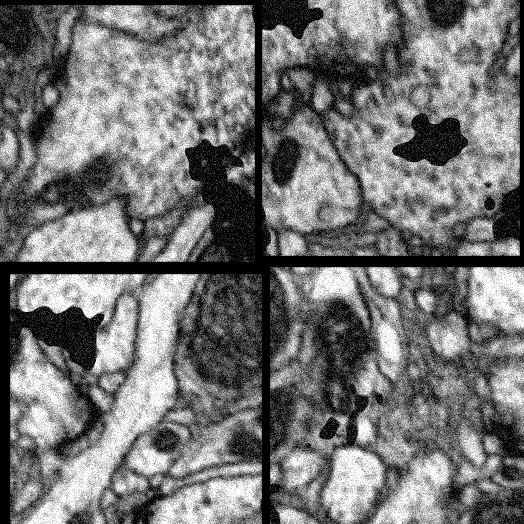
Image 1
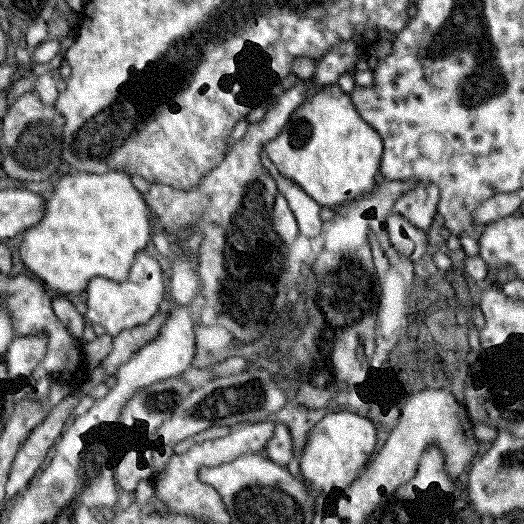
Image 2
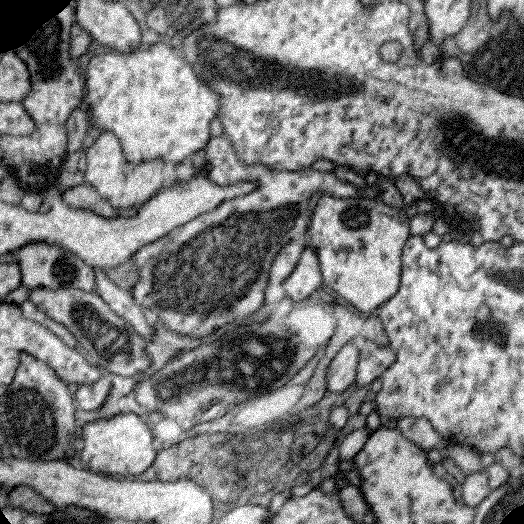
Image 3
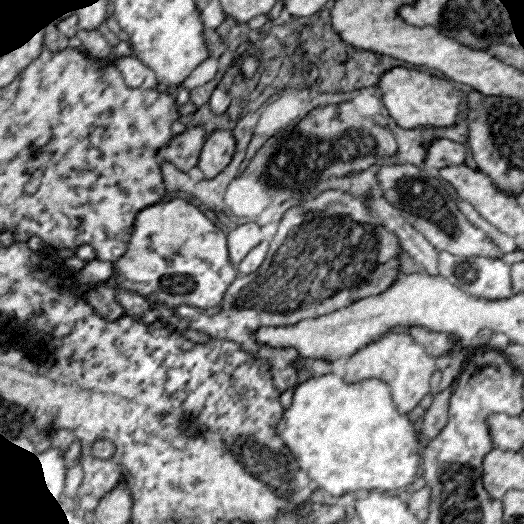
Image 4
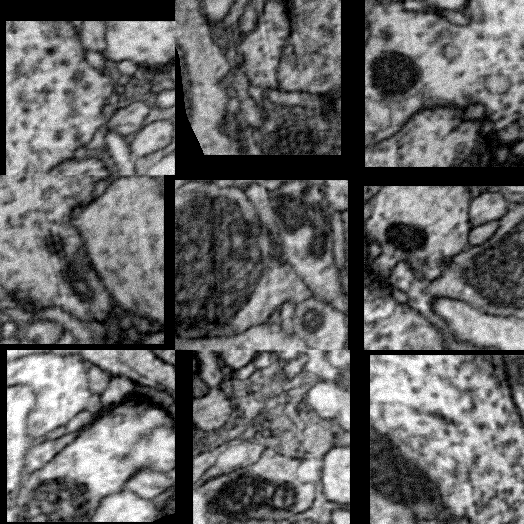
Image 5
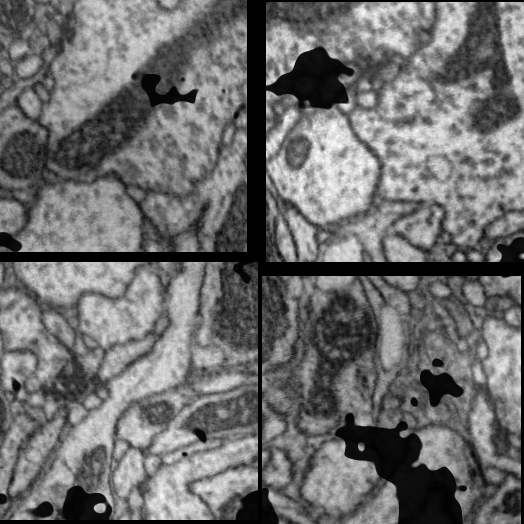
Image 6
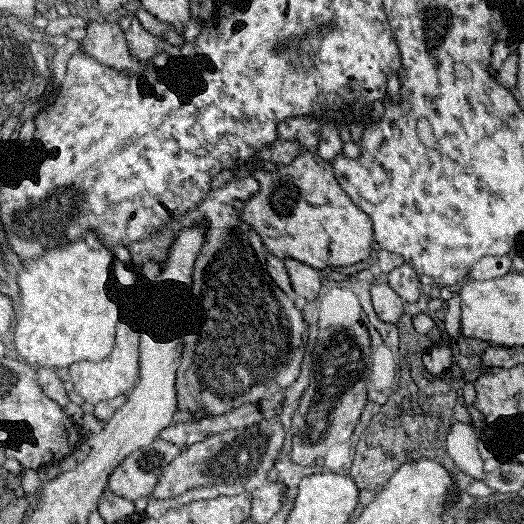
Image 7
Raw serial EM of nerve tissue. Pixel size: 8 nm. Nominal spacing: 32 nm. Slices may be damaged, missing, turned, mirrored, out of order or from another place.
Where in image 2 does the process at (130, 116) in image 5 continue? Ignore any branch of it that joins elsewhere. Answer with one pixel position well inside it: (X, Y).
(419, 205)

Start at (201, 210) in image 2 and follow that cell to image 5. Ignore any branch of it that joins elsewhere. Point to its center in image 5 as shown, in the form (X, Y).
(200, 262)

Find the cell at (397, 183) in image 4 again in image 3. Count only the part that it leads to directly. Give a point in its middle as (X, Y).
(108, 342)

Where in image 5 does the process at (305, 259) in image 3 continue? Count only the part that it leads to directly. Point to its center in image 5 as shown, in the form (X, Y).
(493, 204)

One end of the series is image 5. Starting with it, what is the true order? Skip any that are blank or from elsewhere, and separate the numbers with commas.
5, 1, 7, 4, 3, 6, 2

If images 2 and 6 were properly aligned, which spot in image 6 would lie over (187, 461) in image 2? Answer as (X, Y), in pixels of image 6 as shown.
(174, 472)

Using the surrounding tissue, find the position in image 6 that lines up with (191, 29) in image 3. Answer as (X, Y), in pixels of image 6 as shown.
(39, 157)

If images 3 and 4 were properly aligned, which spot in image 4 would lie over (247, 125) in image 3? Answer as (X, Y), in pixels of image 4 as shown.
(258, 397)

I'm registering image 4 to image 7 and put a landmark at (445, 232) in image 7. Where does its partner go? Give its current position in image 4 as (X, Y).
(118, 134)

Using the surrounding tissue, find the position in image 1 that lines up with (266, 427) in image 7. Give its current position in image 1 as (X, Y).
(280, 397)

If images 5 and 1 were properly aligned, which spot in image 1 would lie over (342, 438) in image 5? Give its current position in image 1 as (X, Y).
(395, 478)

